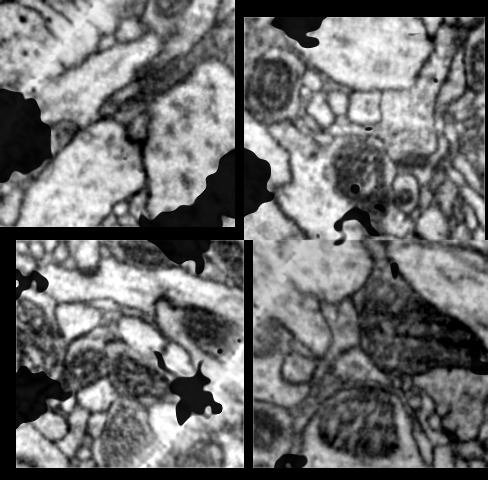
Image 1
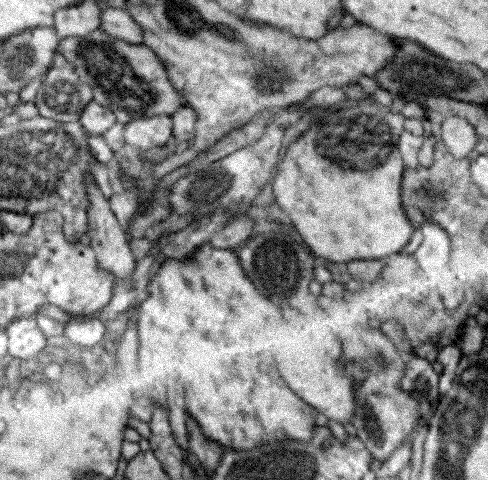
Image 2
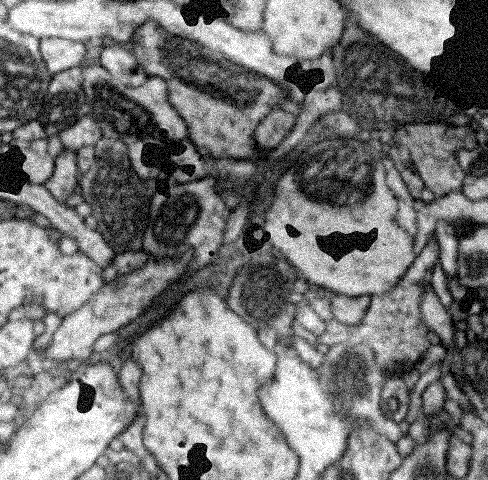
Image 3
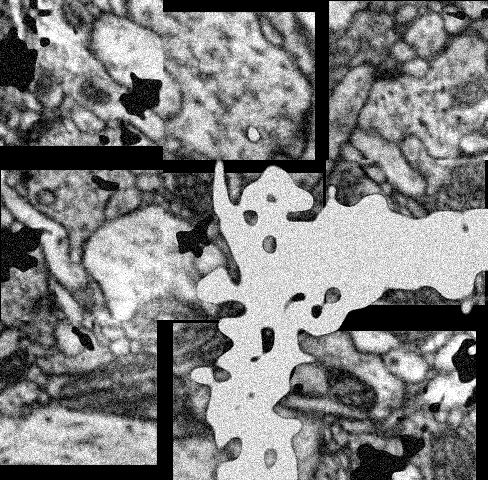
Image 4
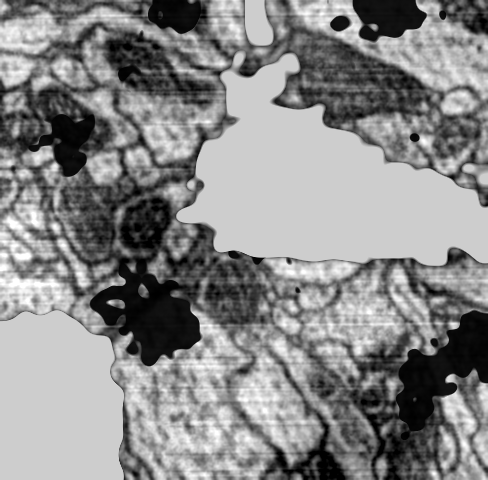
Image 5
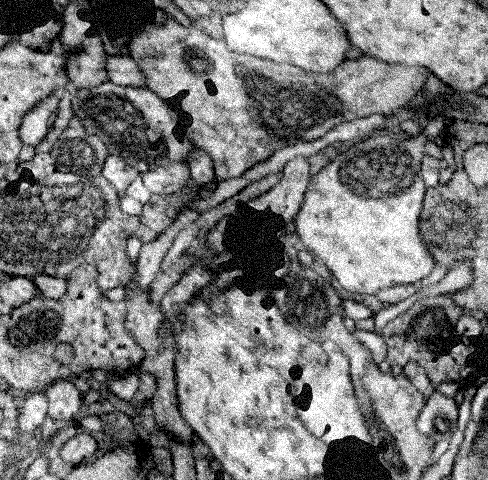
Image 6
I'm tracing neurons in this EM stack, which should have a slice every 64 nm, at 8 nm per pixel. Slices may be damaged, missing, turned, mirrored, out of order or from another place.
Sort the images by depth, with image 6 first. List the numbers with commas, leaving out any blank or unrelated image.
6, 2, 4, 5, 3, 1

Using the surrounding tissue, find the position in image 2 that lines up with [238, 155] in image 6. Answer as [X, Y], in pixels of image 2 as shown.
[218, 110]

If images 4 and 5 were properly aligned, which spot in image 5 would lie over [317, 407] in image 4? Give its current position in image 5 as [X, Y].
[185, 42]

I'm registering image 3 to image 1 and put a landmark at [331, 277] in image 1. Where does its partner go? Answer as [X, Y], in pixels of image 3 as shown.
[308, 33]

